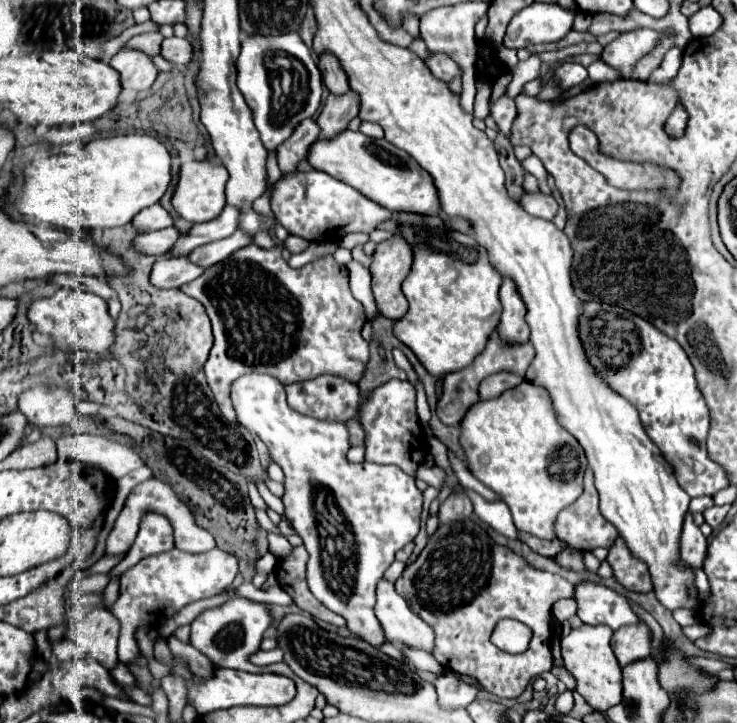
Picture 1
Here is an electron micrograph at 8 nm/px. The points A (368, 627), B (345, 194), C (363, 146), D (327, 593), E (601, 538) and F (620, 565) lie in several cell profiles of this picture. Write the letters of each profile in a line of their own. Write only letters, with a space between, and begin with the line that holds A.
A D
B
C
E
F

